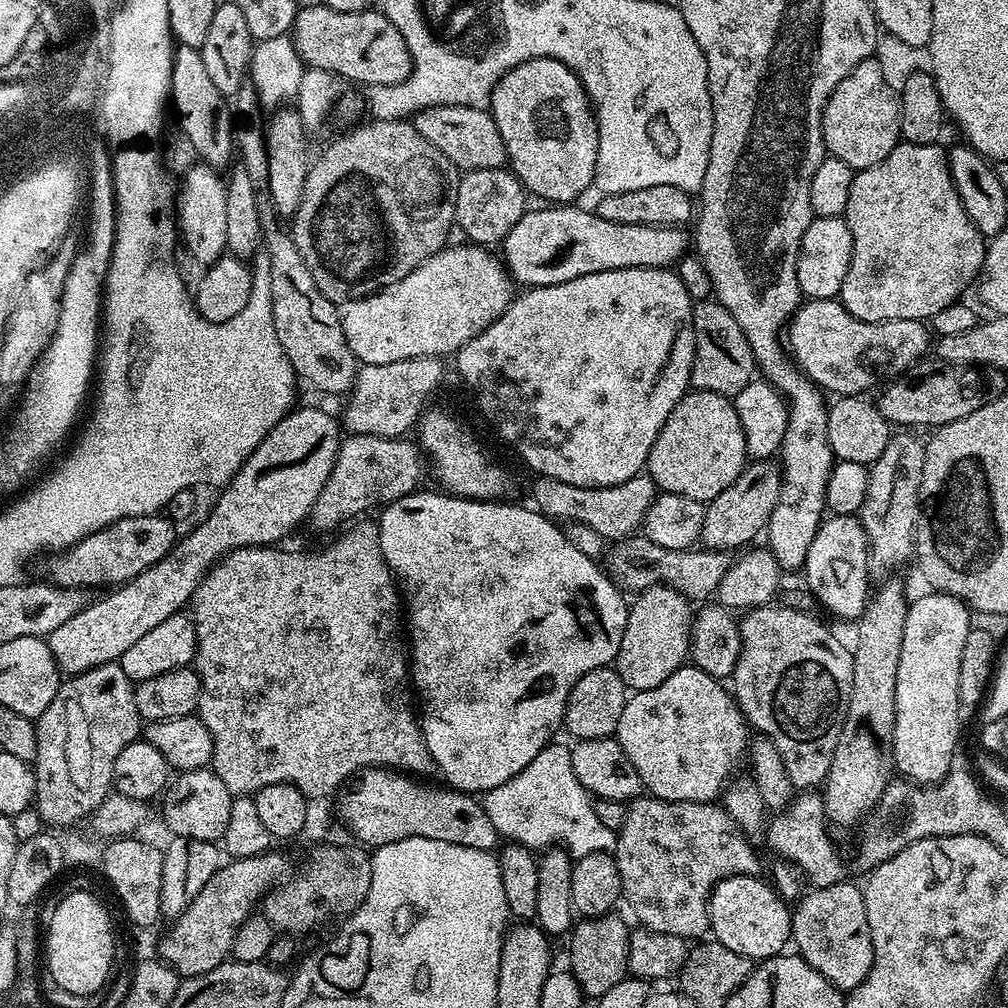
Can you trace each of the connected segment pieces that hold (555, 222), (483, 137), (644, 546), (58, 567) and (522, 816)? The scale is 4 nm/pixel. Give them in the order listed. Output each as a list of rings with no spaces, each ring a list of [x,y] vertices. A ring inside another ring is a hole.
[[[540,206],[544,208],[536,208],[528,210],[519,222],[510,230],[507,237],[502,241],[502,259],[515,283],[517,285],[524,284],[528,288],[545,288],[551,284],[561,284],[562,282],[570,282],[574,278],[583,278],[586,274],[598,274],[606,270],[614,270],[615,268],[668,268],[675,265],[689,251],[690,236],[684,233],[685,229],[680,226],[671,224],[655,224],[654,226],[646,226],[645,224],[615,224],[614,222],[606,222],[606,218],[602,218],[595,211],[587,212],[584,208],[576,208],[580,206]]]
[[[434,106],[423,108],[414,117],[418,134],[438,146],[446,158],[457,170],[470,172],[474,170],[490,170],[491,168],[504,168],[508,164],[508,151],[506,142],[502,142],[502,134],[498,134],[498,126],[494,122],[488,108],[475,108],[474,106]]]
[[[633,534],[627,540],[615,541],[607,553],[607,558],[607,571],[621,589],[639,594],[655,584],[669,584],[690,602],[704,602],[715,597],[718,582],[722,582],[722,574],[726,574],[730,567],[728,552],[717,552],[703,546],[666,550],[666,546],[650,542],[643,534]]]
[[[164,514],[122,518],[61,551],[57,555],[60,557],[48,568],[51,583],[62,588],[85,590],[92,590],[95,584],[126,584],[168,555],[168,551],[178,543],[175,527],[177,525]]]
[[[559,742],[548,744],[525,770],[510,778],[510,781],[504,782],[502,786],[483,793],[480,801],[497,835],[506,836],[509,841],[533,850],[546,850],[562,845],[573,857],[579,858],[592,853],[613,853],[617,846],[617,831],[600,822],[591,793],[587,792],[574,775],[571,747],[566,744],[565,746]]]

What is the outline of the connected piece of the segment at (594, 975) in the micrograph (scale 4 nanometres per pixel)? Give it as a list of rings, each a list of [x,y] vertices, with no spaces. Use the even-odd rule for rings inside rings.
[[[616,915],[590,916],[581,919],[567,937],[568,960],[572,963],[570,971],[580,983],[580,989],[583,990],[585,997],[598,998],[629,975],[630,924]]]

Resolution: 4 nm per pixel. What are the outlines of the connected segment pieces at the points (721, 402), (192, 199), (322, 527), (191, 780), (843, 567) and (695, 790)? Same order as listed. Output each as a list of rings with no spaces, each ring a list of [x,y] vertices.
[[[689,390],[684,393],[678,406],[670,410],[670,418],[666,418],[648,455],[646,472],[652,477],[652,481],[660,492],[682,494],[686,498],[707,502],[718,498],[718,494],[722,494],[726,486],[733,484],[744,473],[749,460],[746,438],[742,434],[742,422],[738,422],[738,410],[735,403],[729,397],[717,392]]]
[[[196,162],[183,173],[184,181],[178,184],[175,208],[178,219],[178,236],[188,247],[188,252],[200,263],[207,266],[218,262],[228,252],[226,238],[226,194],[225,179],[217,169],[203,162]]]
[[[345,435],[340,442],[334,470],[330,470],[330,478],[326,486],[322,486],[322,494],[318,496],[310,524],[320,532],[328,532],[343,520],[351,521],[359,517],[364,514],[359,512],[364,512],[375,504],[383,506],[417,491],[423,485],[420,483],[424,480],[426,460],[421,449],[413,441],[412,444],[408,438],[395,436]]]
[[[211,767],[179,773],[169,783],[162,796],[162,801],[164,800],[164,824],[169,828],[169,833],[172,836],[185,836],[191,840],[223,841],[226,822],[230,822],[230,806],[233,799],[232,792],[226,790],[226,782],[222,782],[222,778],[218,778],[218,774],[213,772]]]
[[[829,515],[814,534],[814,542],[810,542],[810,550],[802,569],[804,580],[808,583],[809,590],[816,595],[817,602],[826,611],[833,612],[844,620],[859,620],[870,599],[868,572],[870,573],[870,553],[868,535],[863,524],[856,516]]]
[[[685,666],[674,670],[674,674],[670,674],[670,678],[666,678],[666,682],[654,686],[654,690],[642,690],[641,692],[632,692],[629,695],[626,706],[622,710],[622,718],[618,718],[618,726],[614,739],[622,746],[622,750],[626,750],[626,758],[630,758],[630,762],[634,762],[634,770],[638,770],[638,778],[641,785],[651,795],[657,796],[660,800],[670,800],[676,802],[694,802],[695,804],[711,804],[721,799],[722,793],[729,783],[732,771],[740,764],[740,759],[745,759],[746,753],[750,748],[750,725],[744,719],[744,712],[736,705],[735,699],[730,695],[729,689],[725,687],[721,681],[716,680],[710,674],[703,672],[701,668],[695,666]]]

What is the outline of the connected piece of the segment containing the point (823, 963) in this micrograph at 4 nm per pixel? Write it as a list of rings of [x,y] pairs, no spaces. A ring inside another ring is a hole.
[[[841,882],[825,888],[813,887],[791,909],[792,938],[795,951],[822,978],[847,994],[870,974],[874,962],[872,935],[866,922],[866,902],[859,887]],[[812,891],[812,892],[811,892]],[[797,907],[797,908],[796,908]]]

